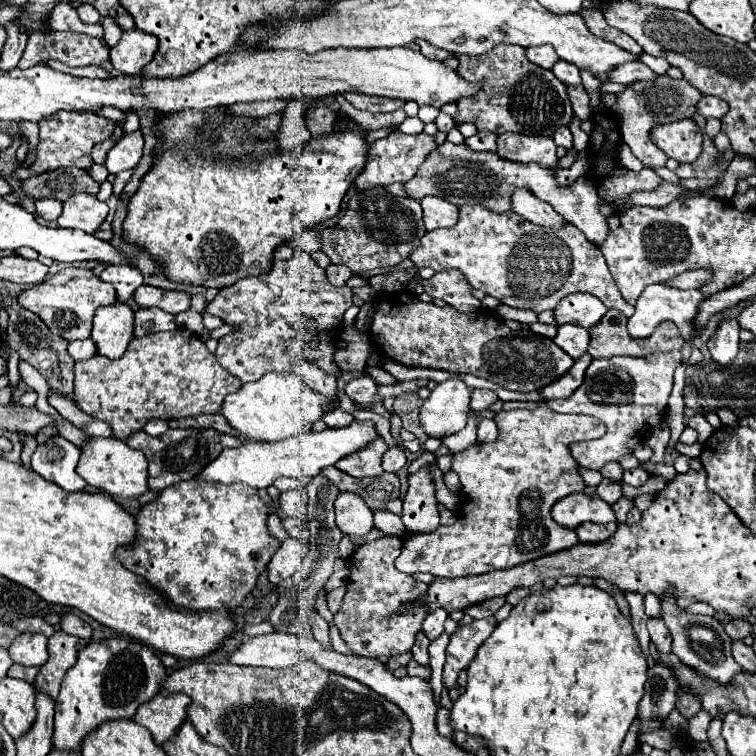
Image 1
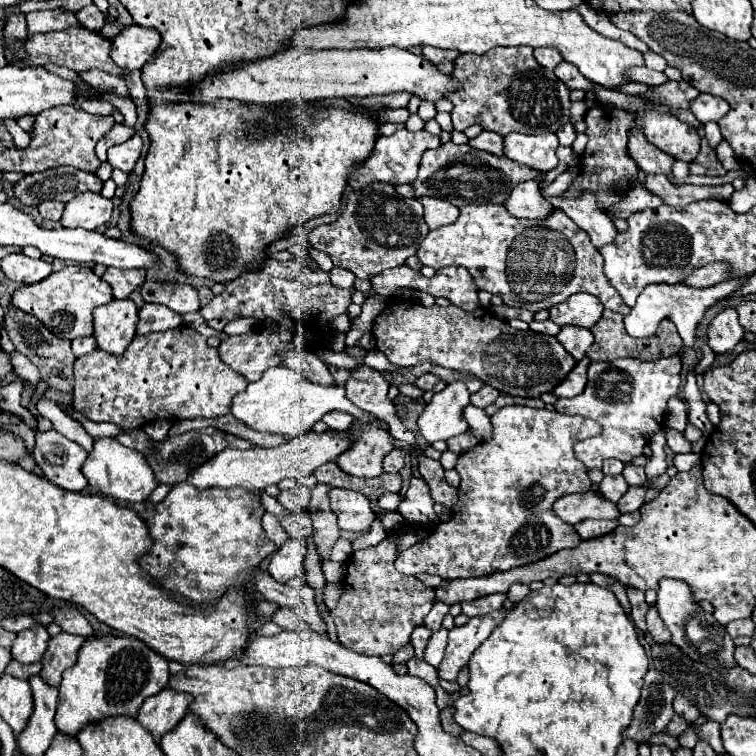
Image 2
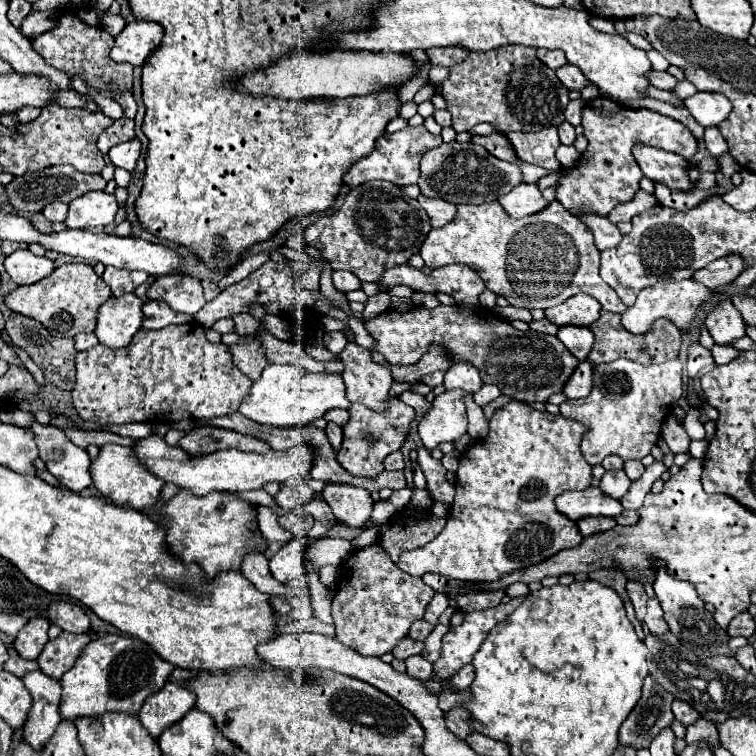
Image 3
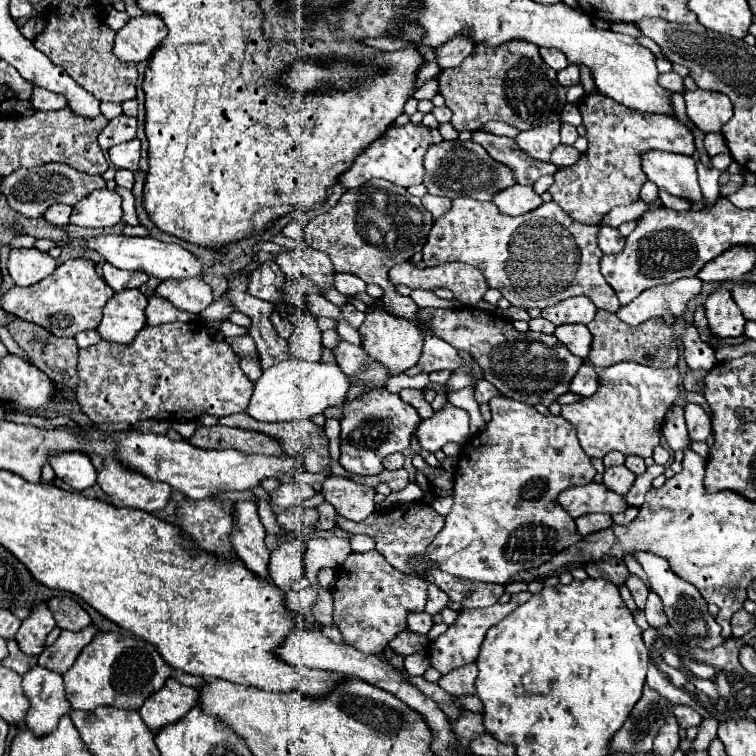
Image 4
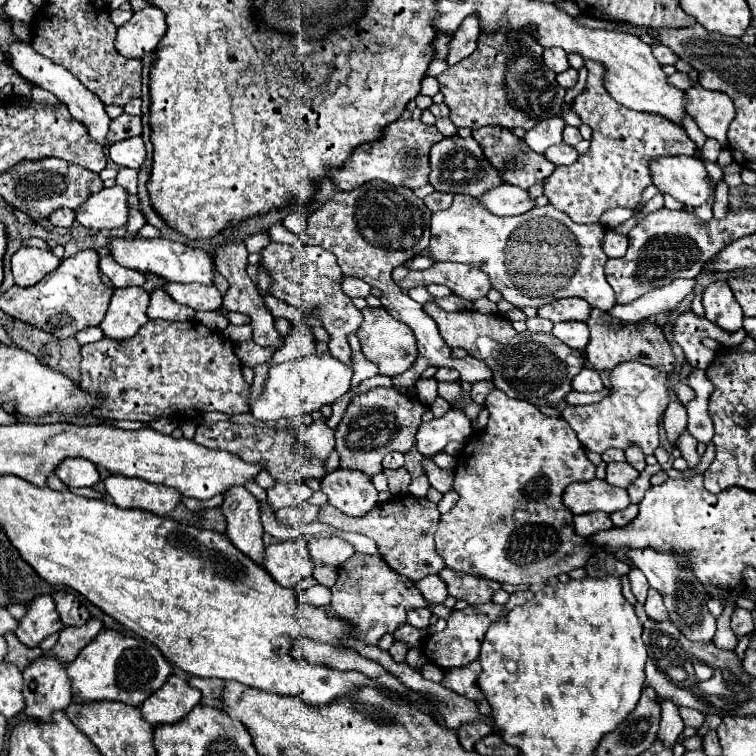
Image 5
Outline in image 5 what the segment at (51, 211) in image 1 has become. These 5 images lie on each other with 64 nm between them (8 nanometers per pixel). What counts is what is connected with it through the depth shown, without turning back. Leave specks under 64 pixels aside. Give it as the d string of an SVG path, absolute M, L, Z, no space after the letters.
M60 208L60 210L52 212L48 220L50 220L54 226L70 228L70 226L72 226L72 222L74 222L74 212L72 212L72 210L68 210L68 208Z

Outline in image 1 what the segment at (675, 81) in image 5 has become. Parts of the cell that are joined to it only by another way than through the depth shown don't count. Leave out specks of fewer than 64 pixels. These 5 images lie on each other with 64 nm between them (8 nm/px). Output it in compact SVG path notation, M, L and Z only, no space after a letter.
M640 60L636 62L628 62L622 66L616 66L612 72L608 72L608 80L612 82L622 82L622 84L634 84L634 82L652 82L656 80L656 72L652 72L646 64L642 64Z

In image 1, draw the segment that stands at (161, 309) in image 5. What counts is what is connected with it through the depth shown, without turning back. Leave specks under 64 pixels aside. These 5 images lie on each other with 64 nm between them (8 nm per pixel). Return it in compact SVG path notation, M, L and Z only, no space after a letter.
M140 308L134 316L134 336L142 338L154 332L166 332L176 330L178 324L170 312L164 312L160 308Z

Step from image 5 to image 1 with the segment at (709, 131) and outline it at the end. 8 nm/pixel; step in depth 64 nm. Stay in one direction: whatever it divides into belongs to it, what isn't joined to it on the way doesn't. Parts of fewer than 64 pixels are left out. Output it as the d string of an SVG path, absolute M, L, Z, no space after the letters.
M702 96L700 102L696 104L696 112L702 114L706 120L708 118L722 118L728 112L728 104L716 96Z

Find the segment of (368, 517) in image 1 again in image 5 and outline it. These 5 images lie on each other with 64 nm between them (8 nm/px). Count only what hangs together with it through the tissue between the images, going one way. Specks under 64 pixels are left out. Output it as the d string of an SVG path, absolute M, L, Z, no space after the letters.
M336 468L320 480L328 502L348 516L364 516L378 504L378 492L364 472Z

